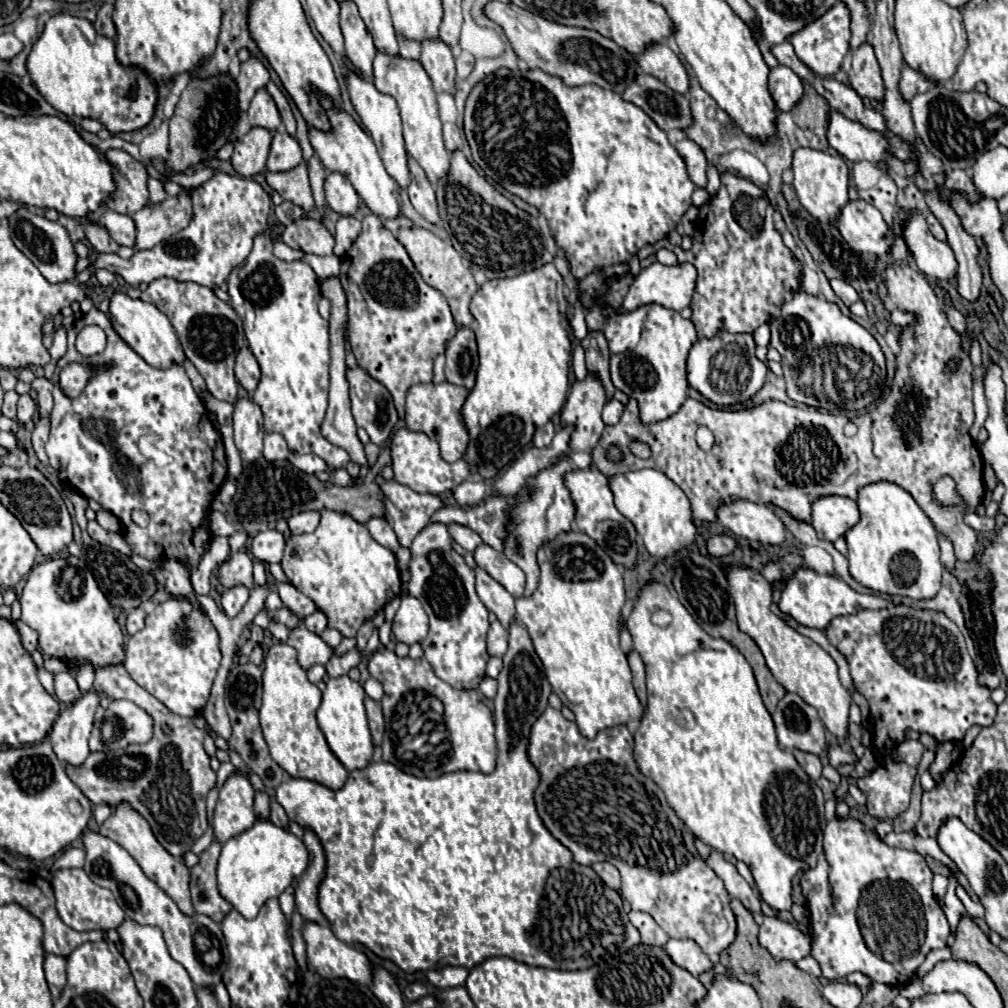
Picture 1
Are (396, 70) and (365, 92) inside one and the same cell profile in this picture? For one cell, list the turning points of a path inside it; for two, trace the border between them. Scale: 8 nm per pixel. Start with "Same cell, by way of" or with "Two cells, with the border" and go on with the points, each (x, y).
Two cells, with the border (373, 80), (378, 91), (391, 95), (396, 100), (403, 125), (405, 146), (409, 156)

